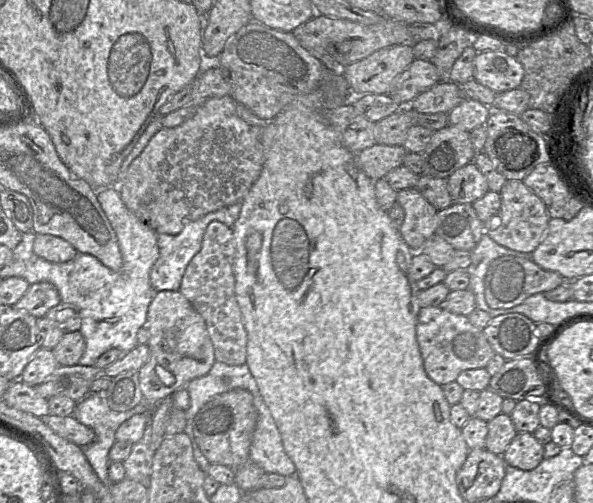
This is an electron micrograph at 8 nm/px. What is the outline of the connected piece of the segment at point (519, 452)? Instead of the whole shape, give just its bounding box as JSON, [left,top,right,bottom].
[503,433,544,470]

